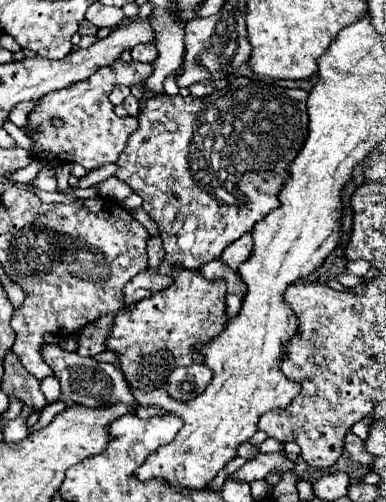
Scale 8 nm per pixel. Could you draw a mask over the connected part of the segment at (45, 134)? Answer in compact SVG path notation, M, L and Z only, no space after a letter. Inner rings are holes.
M118 59L112 67L102 67L92 77L72 87L64 87L60 91L52 91L38 99L34 111L28 115L24 125L26 135L32 139L32 153L50 153L54 159L62 163L80 163L88 171L98 169L106 163L116 163L120 153L126 147L128 135L136 131L136 117L118 117L112 109L108 95L116 85L140 87L148 75L152 75L152 67L144 63L124 63ZM60 119L62 127L56 127L52 121Z

